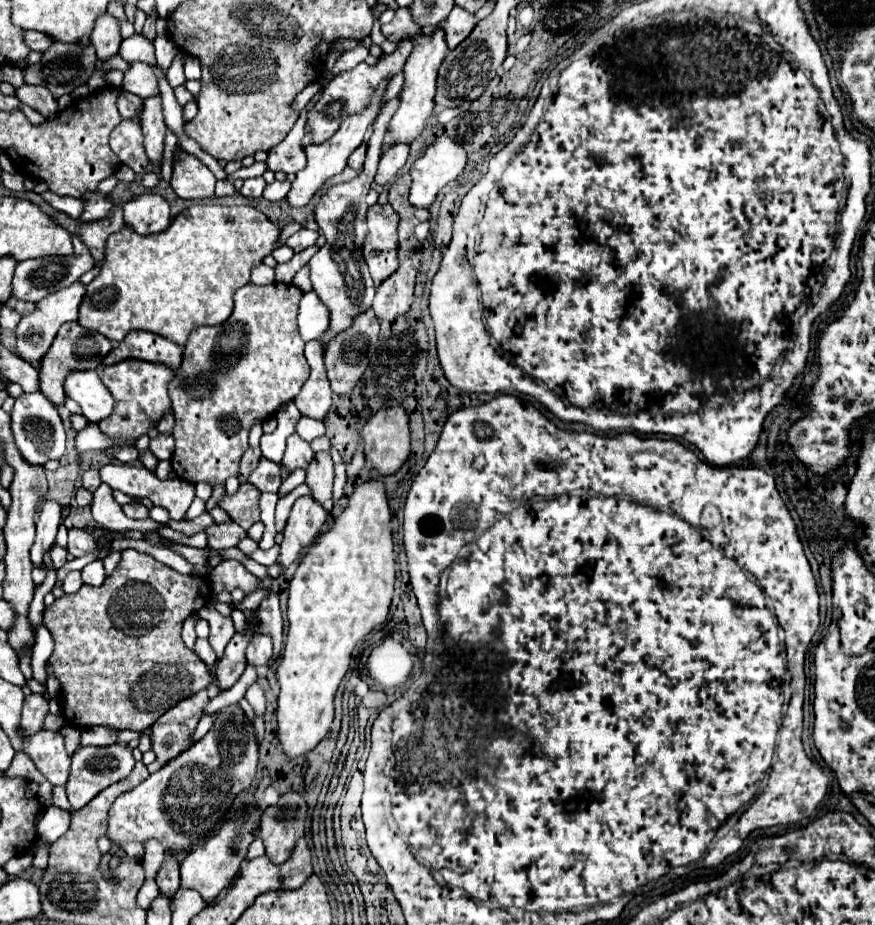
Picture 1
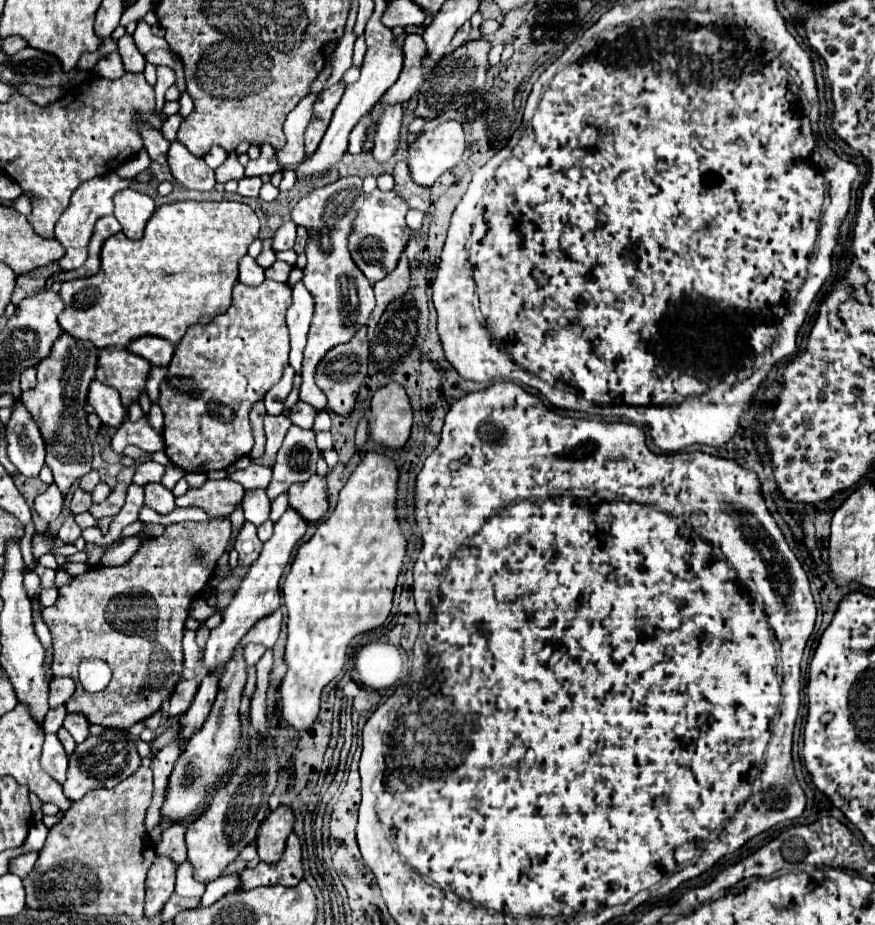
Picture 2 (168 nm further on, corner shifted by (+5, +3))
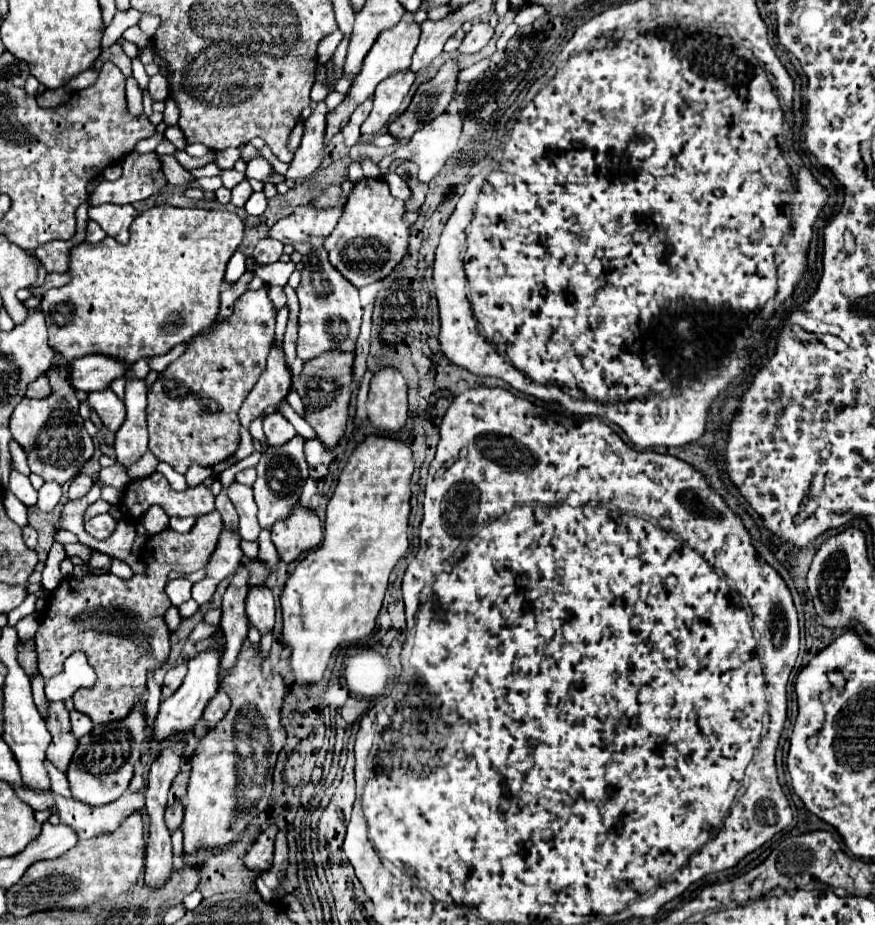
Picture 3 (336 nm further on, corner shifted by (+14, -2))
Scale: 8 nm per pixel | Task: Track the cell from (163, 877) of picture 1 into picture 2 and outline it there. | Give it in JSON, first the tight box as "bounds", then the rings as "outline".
{"bounds":[156,823,186,863],"outline":[[[172,823],[164,833],[162,841],[156,845],[156,855],[168,855],[174,863],[186,861],[186,843],[184,843],[186,827],[182,823]]]}

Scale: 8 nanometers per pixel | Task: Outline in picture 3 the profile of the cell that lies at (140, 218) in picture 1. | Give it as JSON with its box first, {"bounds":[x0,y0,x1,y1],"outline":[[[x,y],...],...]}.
{"bounds":[89,204,137,244],"outline":[[[105,204],[89,210],[89,218],[93,218],[107,236],[115,238],[119,244],[129,242],[129,226],[137,218],[137,210],[131,204]]]}

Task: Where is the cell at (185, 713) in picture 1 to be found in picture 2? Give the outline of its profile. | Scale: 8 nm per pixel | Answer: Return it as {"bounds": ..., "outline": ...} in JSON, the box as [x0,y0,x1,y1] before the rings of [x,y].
{"bounds":[168,679,198,715],"outline":[[[182,679],[168,701],[168,715],[184,715],[196,691],[198,691],[198,685],[194,679]]]}

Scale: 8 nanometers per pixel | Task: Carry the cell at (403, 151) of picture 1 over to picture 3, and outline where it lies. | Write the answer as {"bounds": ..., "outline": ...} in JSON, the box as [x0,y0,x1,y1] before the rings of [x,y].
{"bounds":[361,70,415,136],"outline":[[[403,70],[401,74],[395,74],[393,78],[387,78],[381,82],[373,94],[373,110],[369,118],[361,124],[361,132],[365,136],[381,132],[391,116],[399,110],[405,94],[409,92],[411,84],[415,80],[415,74],[409,74],[409,70]]]}

